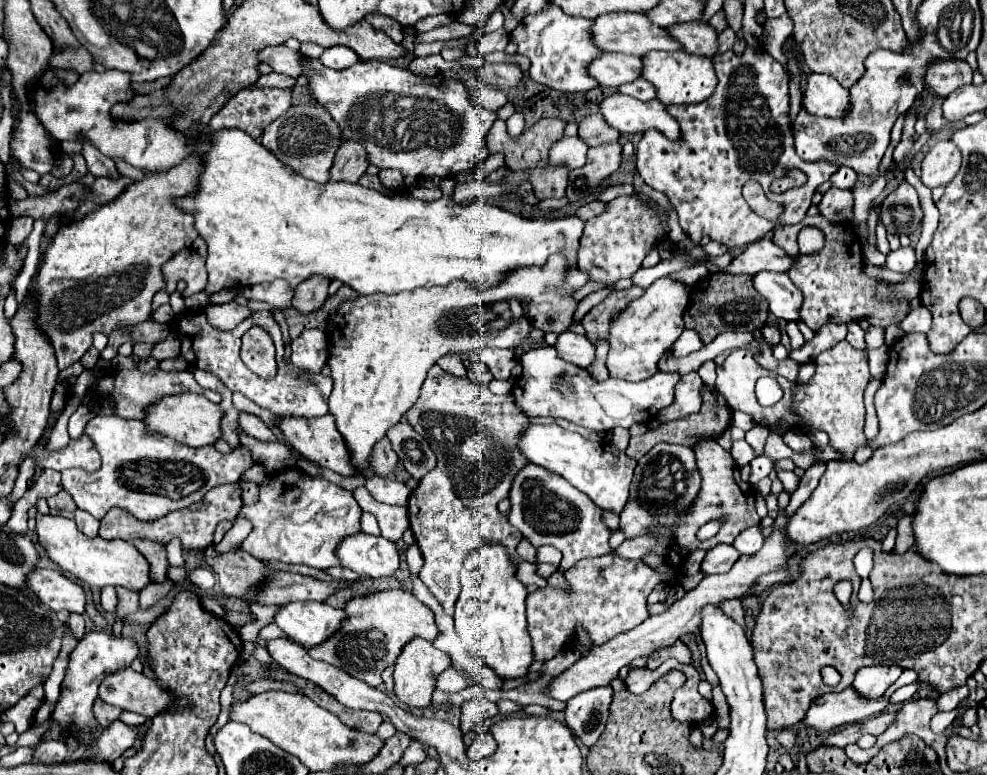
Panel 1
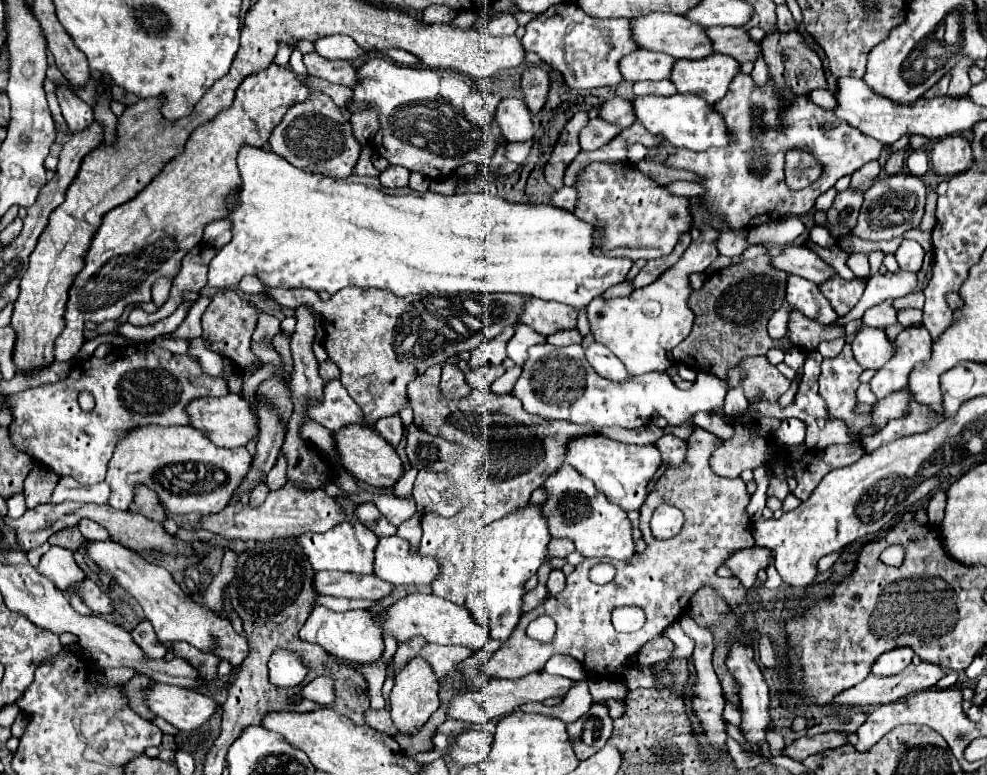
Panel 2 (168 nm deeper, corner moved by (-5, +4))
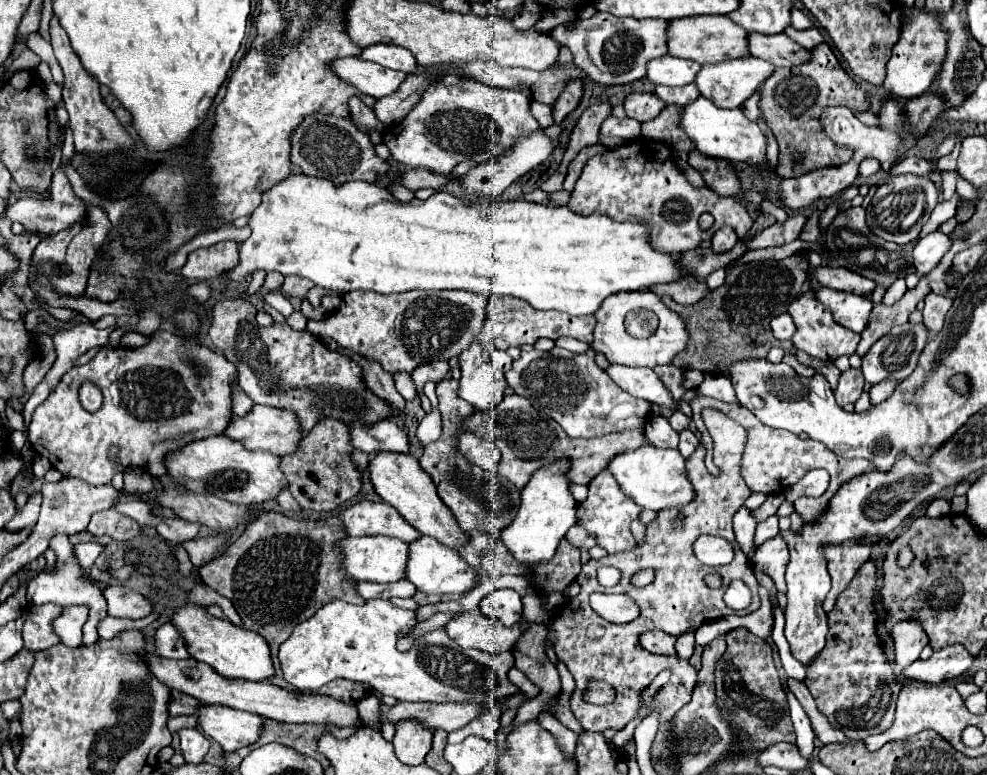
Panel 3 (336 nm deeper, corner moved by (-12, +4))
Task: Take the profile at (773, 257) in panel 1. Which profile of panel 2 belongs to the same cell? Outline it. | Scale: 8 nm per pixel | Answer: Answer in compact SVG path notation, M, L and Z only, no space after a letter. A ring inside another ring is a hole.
M798 244L786 246L778 256L772 258L772 262L778 270L784 270L786 274L802 276L816 284L828 280L834 274L834 268L830 264L822 262L822 258L818 254L814 254L806 246L798 246Z

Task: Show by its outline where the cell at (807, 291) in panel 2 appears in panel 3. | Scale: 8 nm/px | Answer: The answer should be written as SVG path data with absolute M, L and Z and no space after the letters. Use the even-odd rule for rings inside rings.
M825 286L815 290L815 296L821 304L825 304L833 312L833 318L841 326L845 326L857 334L861 334L861 330L865 330L865 324L869 322L869 314L873 308L871 300L865 300L857 294L825 288Z

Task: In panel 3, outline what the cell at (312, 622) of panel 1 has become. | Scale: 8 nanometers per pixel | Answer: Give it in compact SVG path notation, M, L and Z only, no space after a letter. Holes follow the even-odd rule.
M333 600L319 608L309 620L297 624L291 636L281 644L281 670L285 680L301 690L317 690L331 680L345 678L365 682L373 686L373 690L401 702L477 702L485 706L483 716L477 716L461 730L451 732L447 742L455 744L471 734L495 740L501 702L509 698L513 690L519 690L507 676L513 666L513 654L463 650L445 634L445 628L425 632L407 652L399 652L395 648L397 640L407 638L415 626L417 612L399 608L391 600L369 600L363 606Z

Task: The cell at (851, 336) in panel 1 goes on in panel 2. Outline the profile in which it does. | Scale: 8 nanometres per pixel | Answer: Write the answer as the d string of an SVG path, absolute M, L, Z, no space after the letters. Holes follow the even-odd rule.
M864 326L856 334L856 338L852 342L852 350L854 350L856 360L862 364L862 368L878 370L890 360L894 346L888 342L884 330Z

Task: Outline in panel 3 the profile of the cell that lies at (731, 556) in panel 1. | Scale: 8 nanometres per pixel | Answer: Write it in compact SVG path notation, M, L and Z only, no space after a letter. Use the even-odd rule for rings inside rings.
M779 534L779 536L763 542L757 548L751 566L759 572L769 574L773 578L777 590L785 594L785 566L787 566L787 562L789 562L789 548L787 548L787 542Z

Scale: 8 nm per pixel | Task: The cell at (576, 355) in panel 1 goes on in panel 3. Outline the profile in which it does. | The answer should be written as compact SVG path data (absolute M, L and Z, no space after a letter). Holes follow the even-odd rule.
M611 364L607 368L607 374L631 396L643 398L663 408L677 410L677 402L673 400L669 388L663 386L663 382L657 378L657 374L651 368L629 368L629 366Z

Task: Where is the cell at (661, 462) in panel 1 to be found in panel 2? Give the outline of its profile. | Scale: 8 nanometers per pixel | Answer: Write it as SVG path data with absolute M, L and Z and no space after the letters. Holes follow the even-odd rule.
M664 434L658 442L656 442L660 454L662 454L662 466L664 468L674 468L674 466L682 466L682 462L686 462L686 442L672 436L672 434Z

